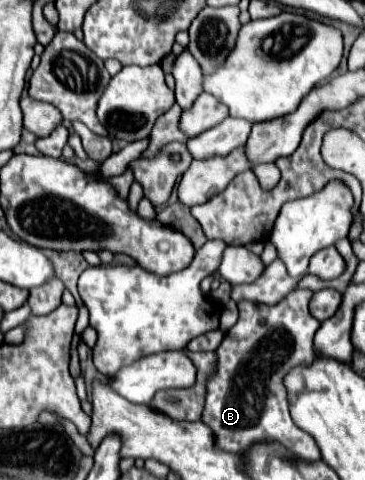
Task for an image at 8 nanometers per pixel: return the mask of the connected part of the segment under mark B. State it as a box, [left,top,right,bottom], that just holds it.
[203,289,319,461]

